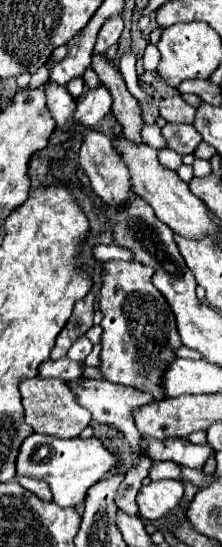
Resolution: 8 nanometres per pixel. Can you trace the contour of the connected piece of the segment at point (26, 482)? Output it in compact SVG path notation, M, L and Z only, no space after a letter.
M18 476L18 482L20 482L22 488L34 492L38 498L42 498L42 500L52 500L50 488L48 488L48 484L44 484L42 480L38 480L38 478L30 478L30 476Z

